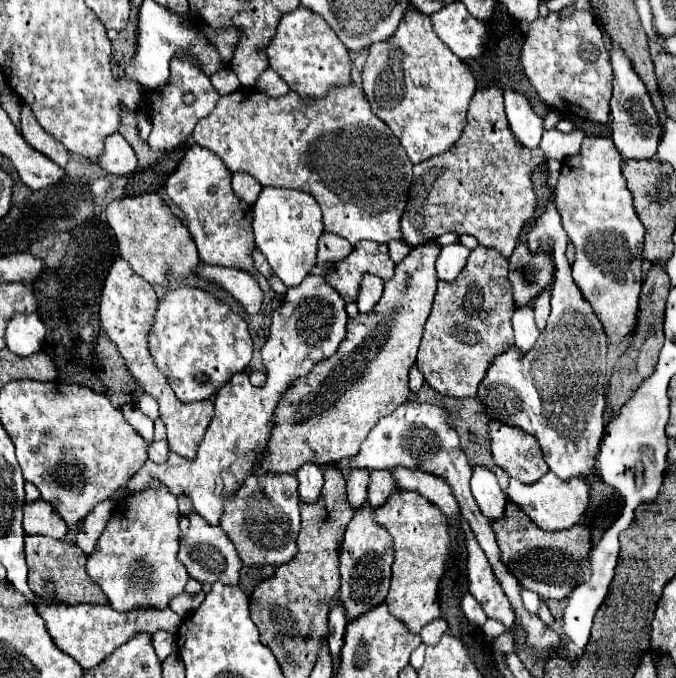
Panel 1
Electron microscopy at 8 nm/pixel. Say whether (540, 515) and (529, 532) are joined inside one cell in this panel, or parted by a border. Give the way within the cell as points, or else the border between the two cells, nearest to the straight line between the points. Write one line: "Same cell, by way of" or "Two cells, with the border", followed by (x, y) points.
Two cells, with the border (508, 502), (514, 503), (531, 518), (531, 521), (537, 527), (547, 531), (568, 529), (573, 527), (573, 525), (583, 523)

